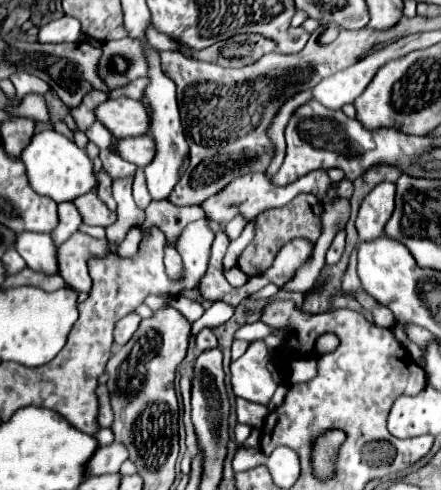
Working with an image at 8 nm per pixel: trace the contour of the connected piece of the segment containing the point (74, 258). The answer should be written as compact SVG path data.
M81 231L73 233L63 245L59 245L59 275L65 279L67 287L89 293L91 291L91 275L87 271L87 259L109 255L107 239L93 239Z

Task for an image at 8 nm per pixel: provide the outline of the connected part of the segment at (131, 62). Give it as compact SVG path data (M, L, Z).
M131 37L103 43L99 75L111 89L123 87L129 81L147 75L147 59L143 59L143 47L139 47L139 43L135 43Z

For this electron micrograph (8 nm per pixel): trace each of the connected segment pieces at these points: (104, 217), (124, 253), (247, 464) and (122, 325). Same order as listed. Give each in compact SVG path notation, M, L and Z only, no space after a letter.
M81 195L79 199L75 199L75 205L77 205L77 209L79 209L85 225L109 227L111 223L117 221L117 213L109 211L107 207L87 207L87 195Z
M130 229L125 239L119 245L116 254L121 257L130 257L137 253L141 241L140 229Z
M239 447L233 457L233 469L235 471L247 471L257 467L259 463L265 463L265 455L257 447Z
M135 313L125 315L123 319L119 319L119 323L115 325L115 345L117 347L125 345L131 339L133 331L139 327L139 323L141 323L141 317L135 315Z

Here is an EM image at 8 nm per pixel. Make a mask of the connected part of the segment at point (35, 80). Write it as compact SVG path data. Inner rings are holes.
M15 73L11 77L11 82L13 83L15 89L17 89L17 97L19 101L27 95L27 93L47 93L49 85L45 81L41 81L39 77L35 75L29 75L29 73Z

